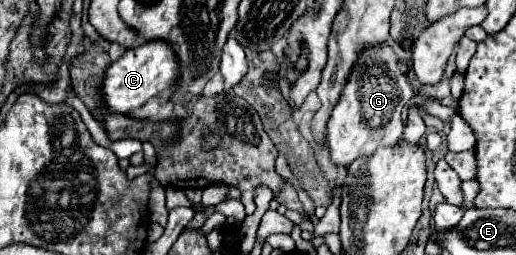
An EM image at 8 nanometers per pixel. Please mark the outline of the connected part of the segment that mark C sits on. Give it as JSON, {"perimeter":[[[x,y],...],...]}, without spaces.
{"perimeter":[[[144,42],[134,50],[126,50],[124,56],[108,66],[100,90],[104,94],[108,110],[112,110],[114,114],[128,114],[128,110],[144,106],[152,96],[158,96],[162,90],[170,88],[170,84],[174,84],[176,80],[176,72],[176,52],[172,52],[172,46],[168,46],[168,42]]]}

